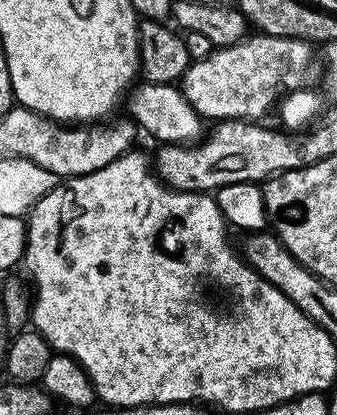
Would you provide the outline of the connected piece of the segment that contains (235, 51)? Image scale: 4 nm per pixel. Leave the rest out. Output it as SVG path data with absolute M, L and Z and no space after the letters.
M267 33L247 35L235 45L216 47L204 59L191 60L180 88L184 99L188 99L198 116L207 122L258 123L273 105L275 108L280 95L295 93L297 89L313 86L317 77L319 80L320 69L318 73L314 52L315 46L308 41L273 37Z

